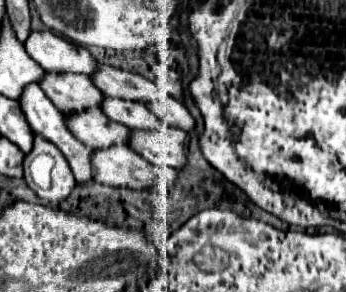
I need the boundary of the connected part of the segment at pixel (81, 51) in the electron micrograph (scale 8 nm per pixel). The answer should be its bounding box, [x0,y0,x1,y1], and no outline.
[24,32,96,76]

